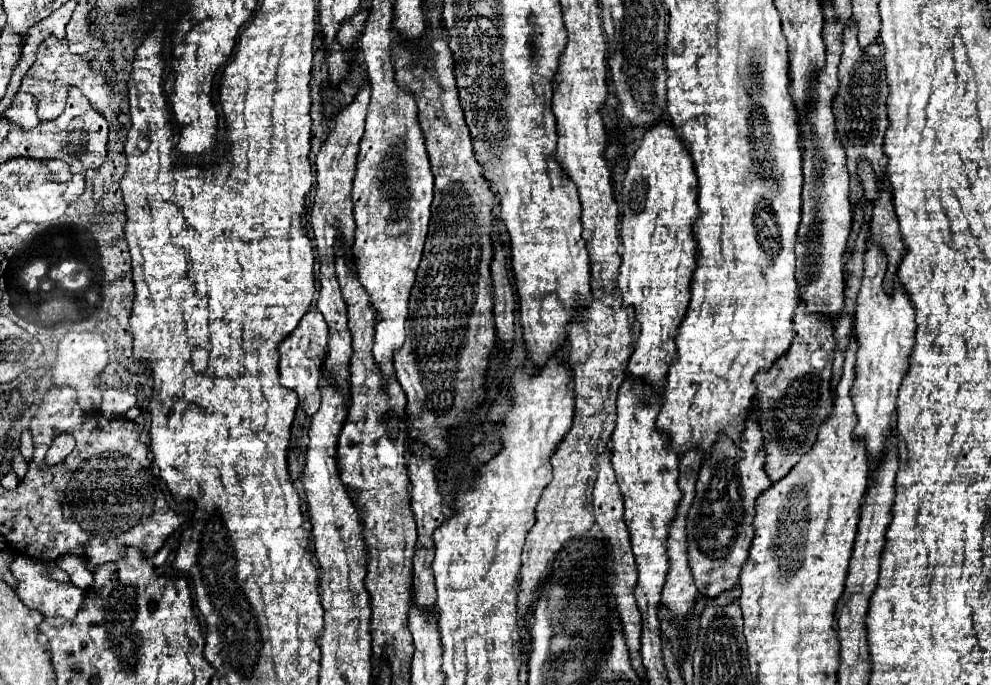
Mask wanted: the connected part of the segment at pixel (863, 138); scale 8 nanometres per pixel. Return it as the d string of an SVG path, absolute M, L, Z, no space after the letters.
M852 25L846 27L844 31L844 53L838 67L838 81L840 81L840 91L834 99L832 111L838 125L838 139L848 157L850 201L852 205L856 205L858 199L862 197L858 175L856 175L856 165L860 159L868 159L876 175L884 179L882 159L884 159L884 133L888 129L888 117L886 117L888 83L886 83L886 71L882 61L882 47L876 43L868 51L860 51L860 45L856 39L856 27Z

